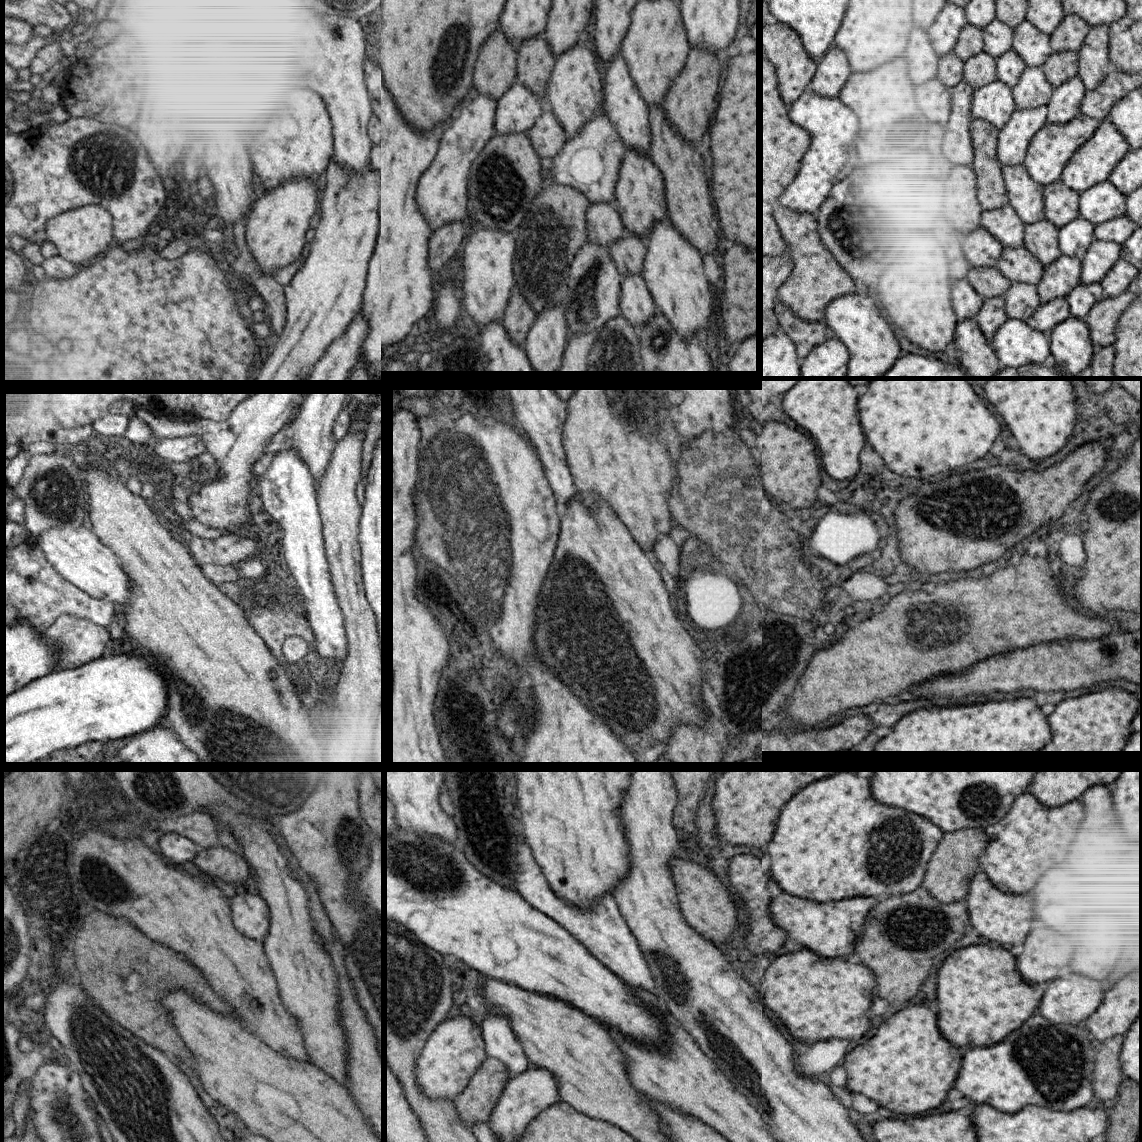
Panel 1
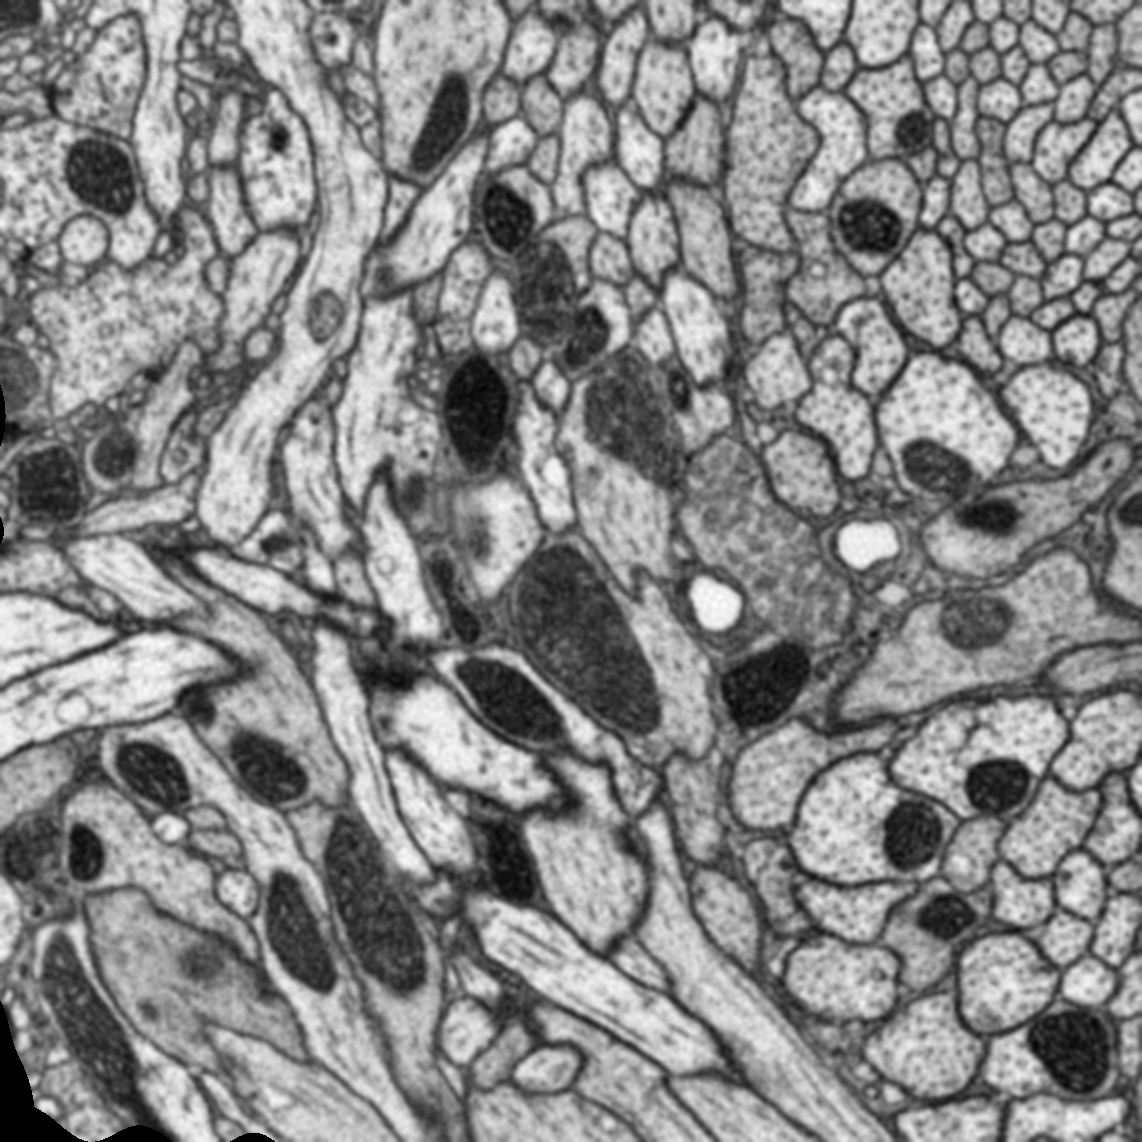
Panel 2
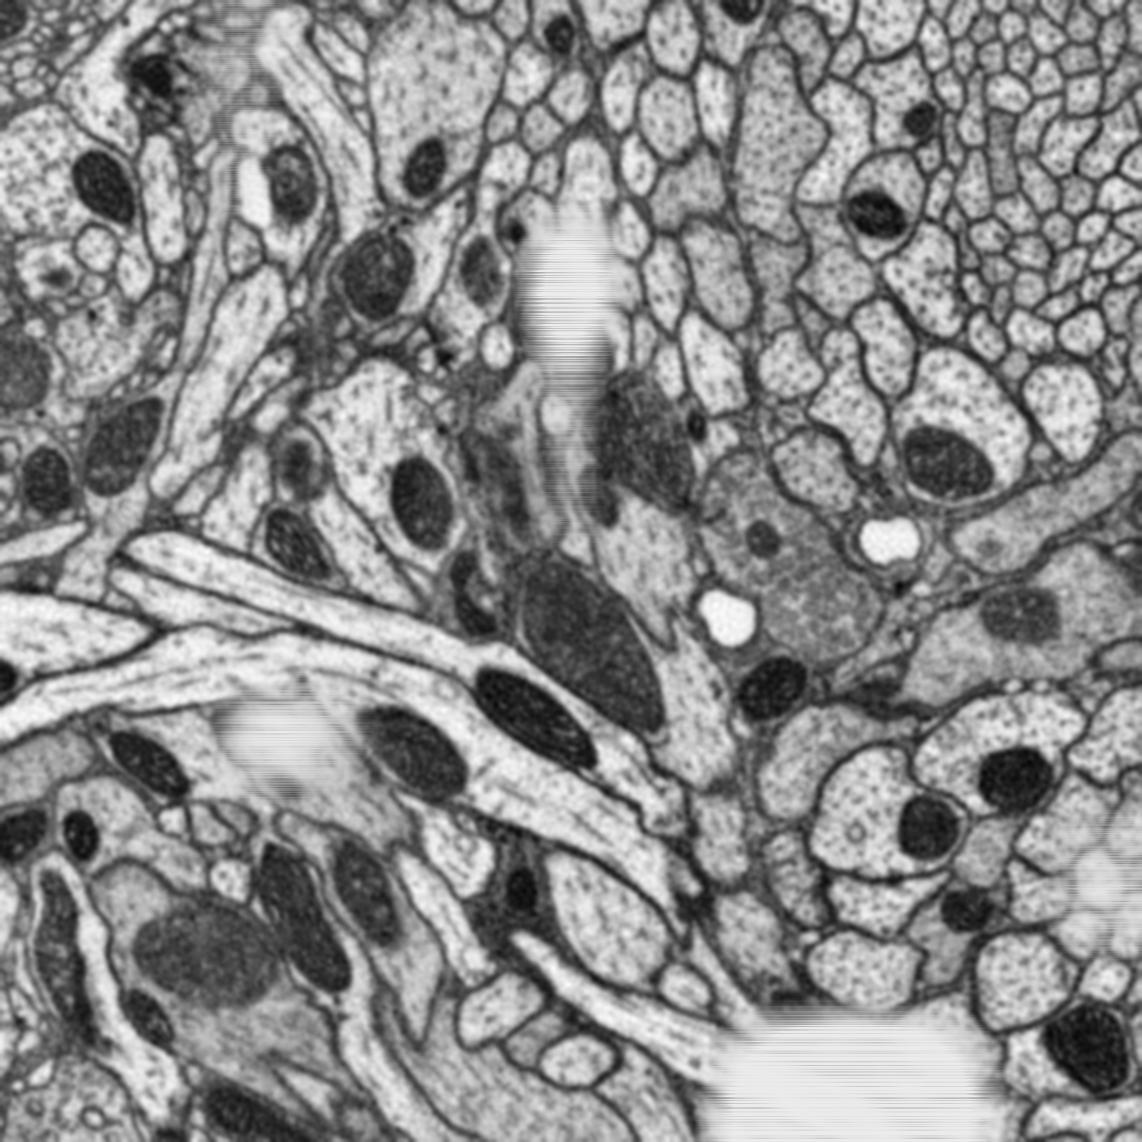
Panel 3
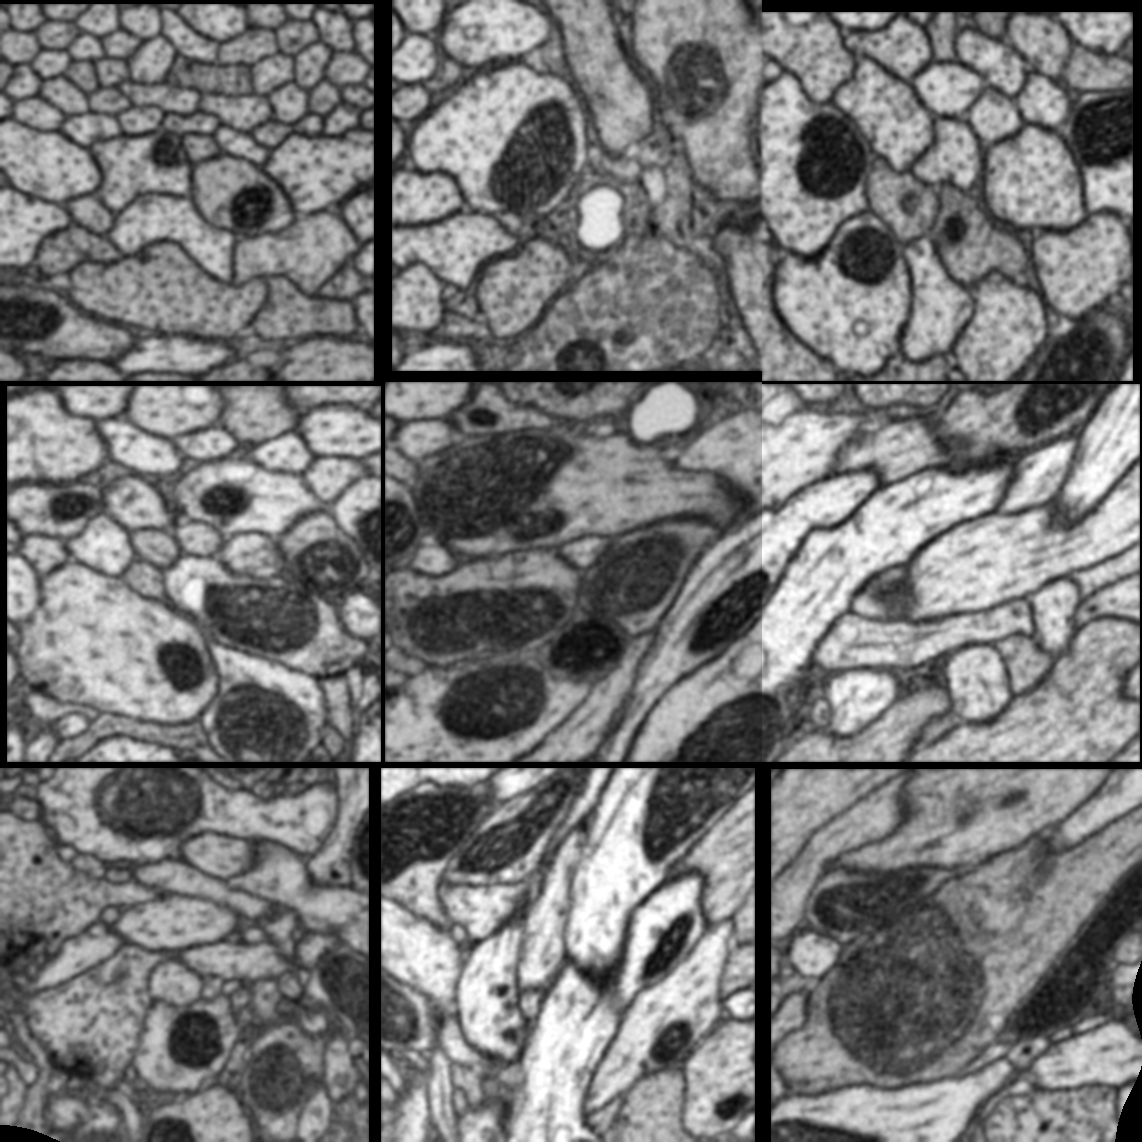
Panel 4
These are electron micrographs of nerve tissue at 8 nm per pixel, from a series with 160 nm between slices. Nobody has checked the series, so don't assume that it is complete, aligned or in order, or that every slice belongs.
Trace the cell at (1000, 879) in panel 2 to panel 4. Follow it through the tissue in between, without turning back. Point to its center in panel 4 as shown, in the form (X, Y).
(954, 159)

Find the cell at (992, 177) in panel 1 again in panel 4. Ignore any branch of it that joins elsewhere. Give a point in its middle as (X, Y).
(220, 79)

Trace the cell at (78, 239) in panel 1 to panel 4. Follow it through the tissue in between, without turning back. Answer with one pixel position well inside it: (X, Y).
(173, 979)

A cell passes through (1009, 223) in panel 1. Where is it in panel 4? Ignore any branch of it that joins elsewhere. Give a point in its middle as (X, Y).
(272, 71)

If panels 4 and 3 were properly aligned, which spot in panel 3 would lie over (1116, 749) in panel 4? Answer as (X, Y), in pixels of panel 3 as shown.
(482, 1139)

